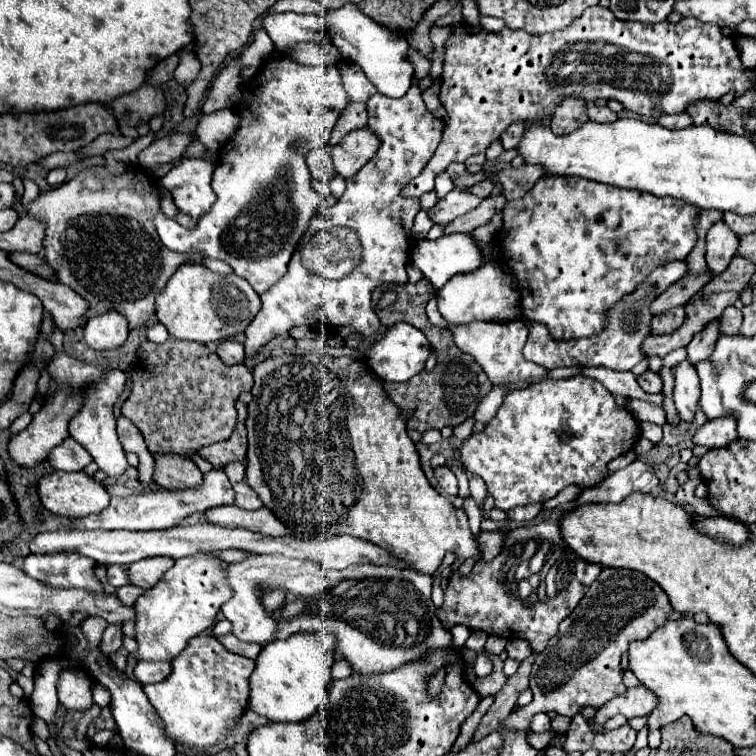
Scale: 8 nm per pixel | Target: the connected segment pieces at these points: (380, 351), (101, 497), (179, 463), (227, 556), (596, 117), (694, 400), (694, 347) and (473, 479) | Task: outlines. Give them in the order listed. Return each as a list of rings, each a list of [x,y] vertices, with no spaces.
[[[396,323],[390,327],[384,337],[380,337],[364,355],[366,363],[372,367],[372,371],[382,379],[382,381],[408,381],[414,375],[418,375],[424,369],[424,363],[430,355],[430,345],[424,337],[424,333],[410,323]]]
[[[54,471],[38,481],[42,505],[56,515],[62,513],[100,513],[110,503],[110,495],[94,477],[80,473]]]
[[[156,453],[154,481],[164,489],[188,489],[202,483],[202,471],[188,457]]]
[[[226,549],[222,551],[216,551],[214,552],[214,554],[223,561],[226,561],[226,563],[240,562],[246,557],[244,551],[237,549]]]
[[[588,105],[588,117],[596,123],[612,123],[618,119],[618,115],[614,111],[610,111],[606,105]]]
[[[682,361],[674,367],[674,377],[676,377],[676,385],[674,385],[676,409],[682,421],[692,423],[700,399],[700,383],[698,383],[696,369],[688,361]]]
[[[714,321],[712,325],[708,325],[704,331],[696,333],[694,339],[688,343],[686,351],[688,351],[688,361],[692,365],[696,365],[698,361],[704,361],[710,357],[712,353],[712,347],[718,339],[718,321]]]
[[[472,473],[468,475],[468,481],[470,481],[470,495],[476,501],[478,509],[482,511],[482,503],[484,503],[484,497],[486,497],[486,483],[478,475],[472,475]]]

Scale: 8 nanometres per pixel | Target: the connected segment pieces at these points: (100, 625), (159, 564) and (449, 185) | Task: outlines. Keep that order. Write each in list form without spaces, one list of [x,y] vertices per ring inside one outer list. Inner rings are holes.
[[[88,617],[80,627],[82,627],[82,633],[84,637],[88,639],[88,647],[94,648],[100,644],[102,639],[102,633],[106,629],[106,621],[102,617]]]
[[[156,557],[156,559],[140,559],[130,565],[130,581],[136,587],[152,589],[162,575],[172,567],[174,559],[168,557]]]
[[[442,171],[440,175],[436,175],[436,187],[434,187],[434,191],[436,191],[436,195],[438,195],[438,199],[444,199],[444,195],[448,195],[448,191],[452,191],[454,189],[454,183],[452,183],[452,179],[450,179],[450,175],[446,173],[446,171]]]

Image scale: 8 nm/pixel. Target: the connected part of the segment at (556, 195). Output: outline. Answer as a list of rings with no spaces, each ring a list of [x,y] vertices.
[[[542,177],[536,181],[536,185],[518,201],[510,201],[504,205],[504,231],[502,231],[502,259],[504,265],[512,269],[512,273],[518,277],[520,291],[522,291],[522,311],[528,319],[544,323],[554,339],[578,339],[578,337],[590,337],[602,331],[606,323],[606,309],[612,307],[612,303],[618,303],[622,295],[628,295],[628,291],[634,291],[650,271],[654,271],[660,265],[666,265],[670,261],[686,261],[690,251],[696,247],[698,235],[696,235],[696,219],[700,209],[692,203],[684,203],[682,199],[656,199],[656,195],[644,195],[642,191],[620,191],[618,187],[608,187],[602,183],[592,183],[590,179],[572,179],[572,177]]]

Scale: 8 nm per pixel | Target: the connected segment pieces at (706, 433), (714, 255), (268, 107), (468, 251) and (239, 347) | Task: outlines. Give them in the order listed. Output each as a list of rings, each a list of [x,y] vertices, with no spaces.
[[[726,415],[726,417],[718,417],[718,419],[708,421],[694,435],[694,443],[696,445],[706,445],[710,449],[726,447],[726,445],[730,445],[736,439],[738,439],[736,419],[732,415]]]
[[[716,221],[706,235],[706,263],[708,269],[718,275],[722,273],[738,249],[738,235],[724,223]]]
[[[288,57],[272,59],[264,63],[258,75],[248,83],[254,87],[244,87],[242,101],[238,107],[240,125],[230,141],[226,141],[218,153],[218,163],[212,175],[211,186],[216,193],[216,203],[212,209],[198,219],[196,229],[186,229],[176,221],[168,219],[164,213],[156,215],[156,229],[162,243],[172,251],[200,251],[206,257],[226,261],[238,277],[244,277],[256,293],[268,291],[288,267],[298,241],[308,231],[312,215],[318,211],[322,197],[312,187],[312,177],[306,167],[306,153],[324,147],[342,115],[350,103],[336,65],[332,67],[304,67]]]
[[[454,233],[454,235],[444,235],[436,241],[428,241],[428,239],[418,241],[412,249],[412,263],[434,285],[434,289],[442,289],[446,285],[446,281],[452,279],[454,275],[476,271],[484,263],[484,253],[482,253],[480,245],[474,241],[472,235]]]
[[[222,341],[216,349],[216,355],[226,365],[238,365],[244,361],[244,345],[236,343],[236,341]]]

